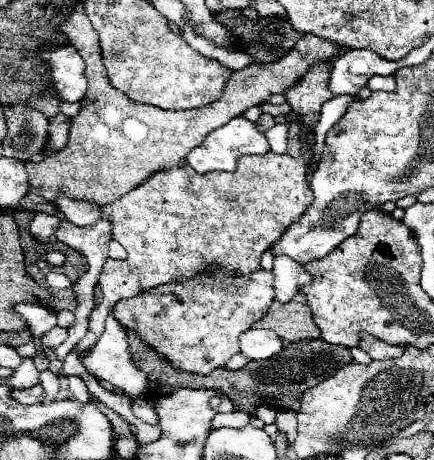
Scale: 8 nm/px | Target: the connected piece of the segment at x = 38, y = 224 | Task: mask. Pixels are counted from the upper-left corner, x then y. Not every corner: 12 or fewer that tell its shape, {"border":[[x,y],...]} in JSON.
{"border":[[36,213],[30,231],[36,239],[48,241],[60,219]]}

